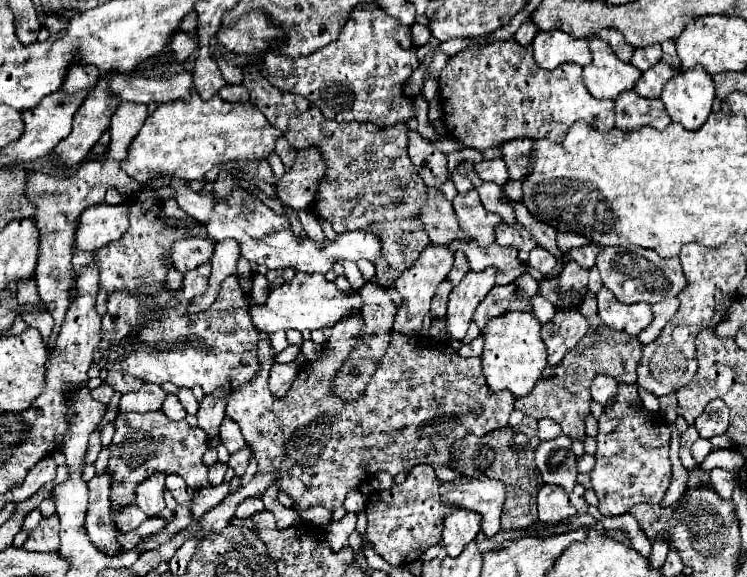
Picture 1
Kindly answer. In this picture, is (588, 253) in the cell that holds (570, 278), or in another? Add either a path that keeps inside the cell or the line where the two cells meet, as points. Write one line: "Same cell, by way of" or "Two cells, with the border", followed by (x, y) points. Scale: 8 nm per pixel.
Two cells, with the border (566, 260), (574, 260), (576, 263), (582, 265), (583, 268), (589, 269)

